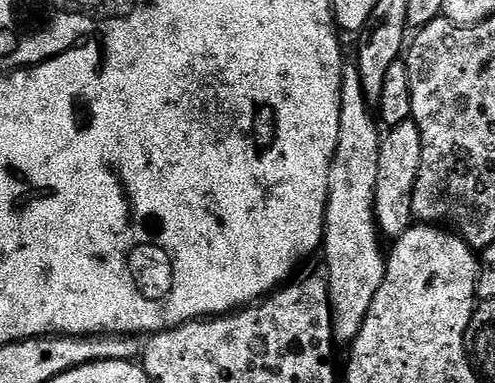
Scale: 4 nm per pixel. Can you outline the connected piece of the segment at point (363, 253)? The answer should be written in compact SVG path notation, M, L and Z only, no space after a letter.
M347 64L342 71L340 139L330 168L330 194L326 200L324 234L325 272L330 283L334 340L343 347L349 346L360 335L360 327L364 325L364 319L372 307L372 299L376 299L376 291L380 289L380 283L384 283L386 274L384 245L382 249L378 220L374 217L381 146L380 125L372 102L364 95L358 66Z

